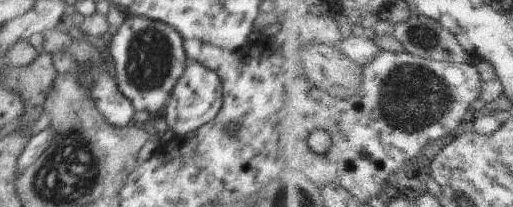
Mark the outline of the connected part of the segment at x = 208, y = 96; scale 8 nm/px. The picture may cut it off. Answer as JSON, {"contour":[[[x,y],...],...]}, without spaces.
{"contour":[[[186,59],[186,69],[176,82],[172,95],[161,115],[165,116],[168,128],[174,130],[178,138],[195,132],[217,116],[222,107],[222,82],[219,76],[201,64],[200,60]]]}

